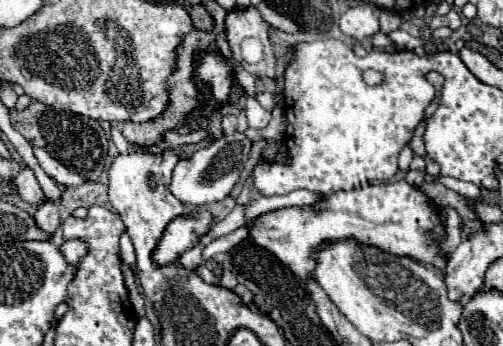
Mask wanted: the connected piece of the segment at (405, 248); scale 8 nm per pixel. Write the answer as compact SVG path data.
M399 180L369 184L367 188L351 192L337 192L313 206L291 206L263 214L253 222L249 240L273 252L301 282L305 272L313 276L313 248L317 248L323 240L341 240L345 236L353 236L355 240L361 240L361 244L373 244L377 248L385 248L387 252L413 256L423 264L443 268L445 260L437 256L441 240L437 240L437 244L429 244L429 228L441 228L429 198L405 180Z

